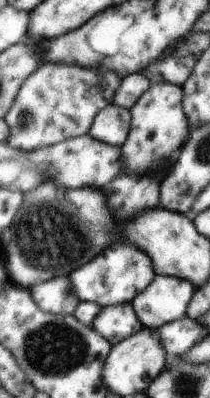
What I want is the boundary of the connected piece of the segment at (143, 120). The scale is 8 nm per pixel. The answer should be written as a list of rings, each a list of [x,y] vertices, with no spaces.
[[[153,83],[130,109],[130,130],[121,147],[123,173],[127,175],[155,175],[165,171],[177,158],[189,135],[187,116],[181,107],[182,86],[175,83]]]

